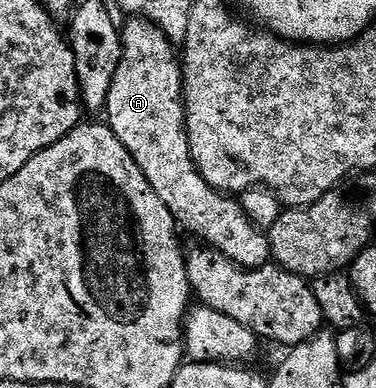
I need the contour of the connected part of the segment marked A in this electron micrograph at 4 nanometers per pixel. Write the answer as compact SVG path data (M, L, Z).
M131 17L126 22L127 27L125 23L121 31L121 61L117 65L117 73L113 77L105 108L106 126L111 128L117 141L125 145L133 161L137 161L137 169L145 173L145 181L153 185L153 193L157 193L157 197L165 201L169 213L184 232L187 230L189 234L196 235L200 244L219 251L245 271L256 271L259 267L268 266L272 258L266 234L245 217L245 209L239 204L238 198L213 189L205 181L205 177L201 177L195 158L191 156L187 136L187 114L183 109L183 68L176 44L167 39L165 33L161 33L161 29L157 29L157 25L153 25L147 19Z

